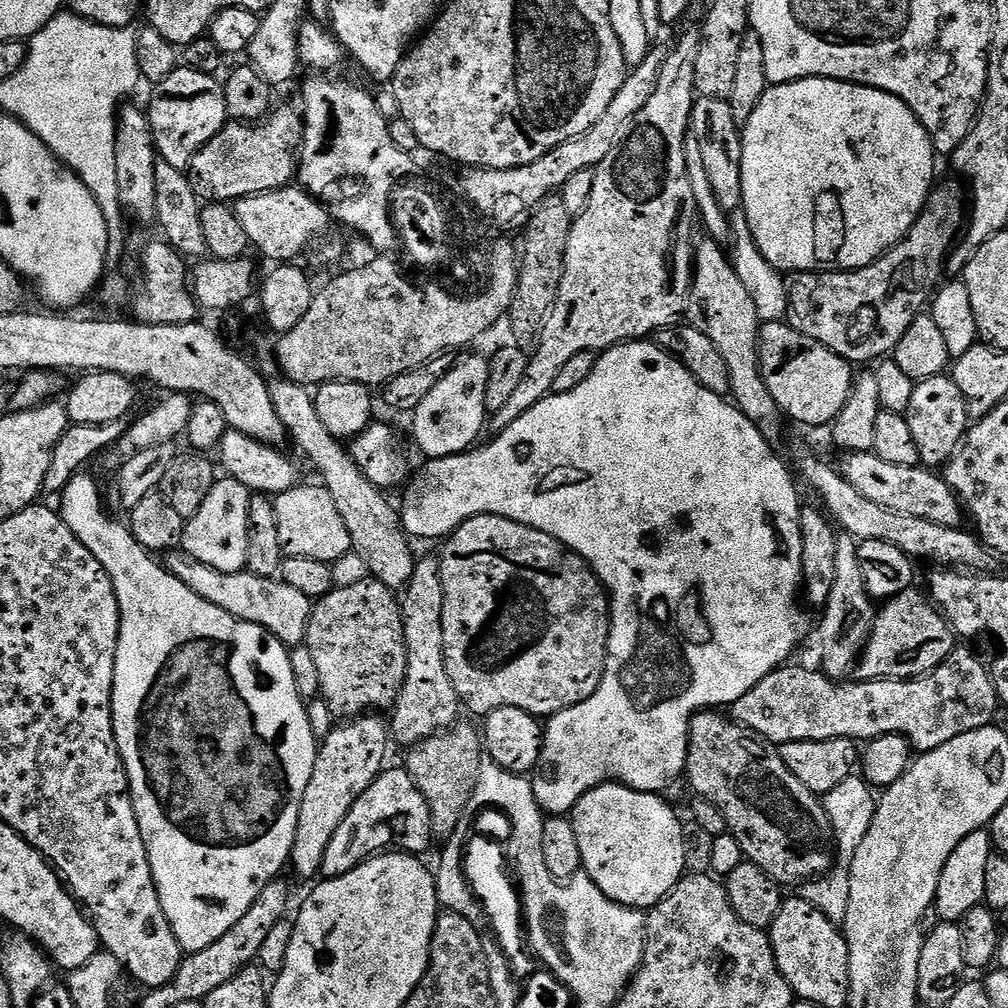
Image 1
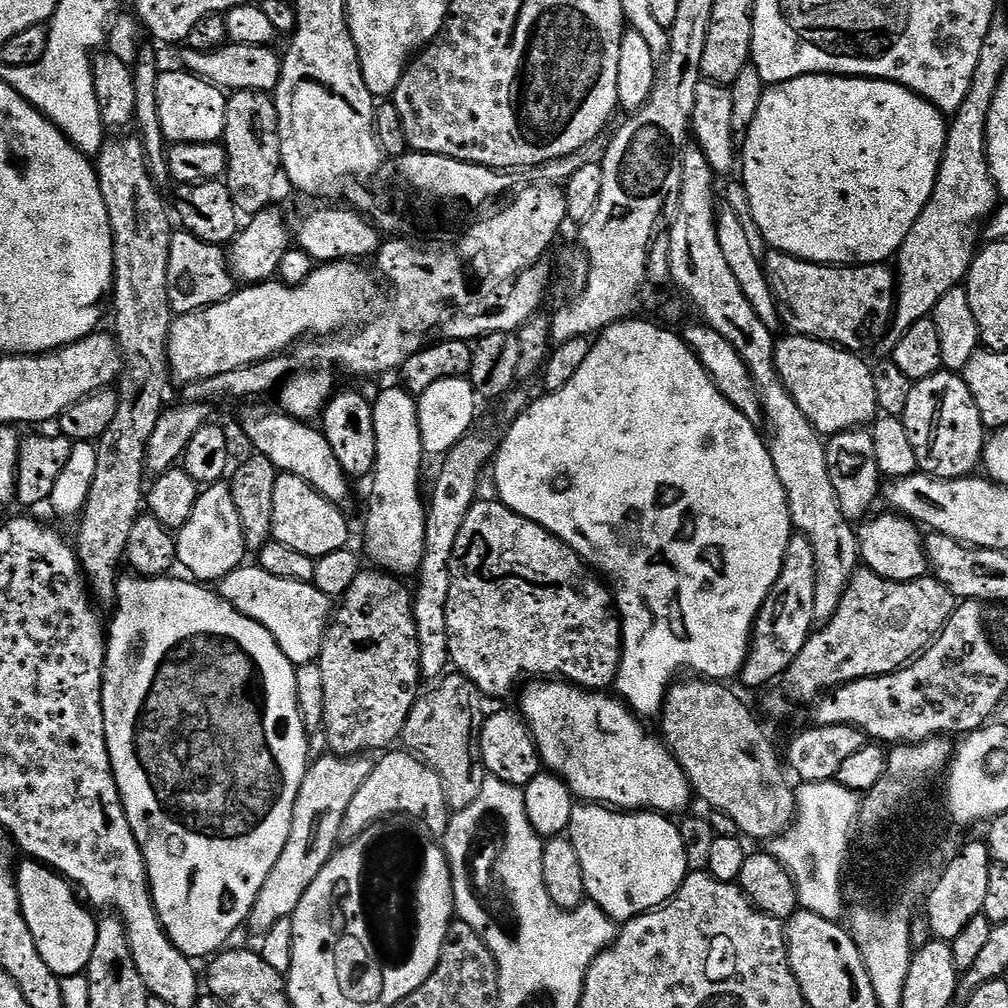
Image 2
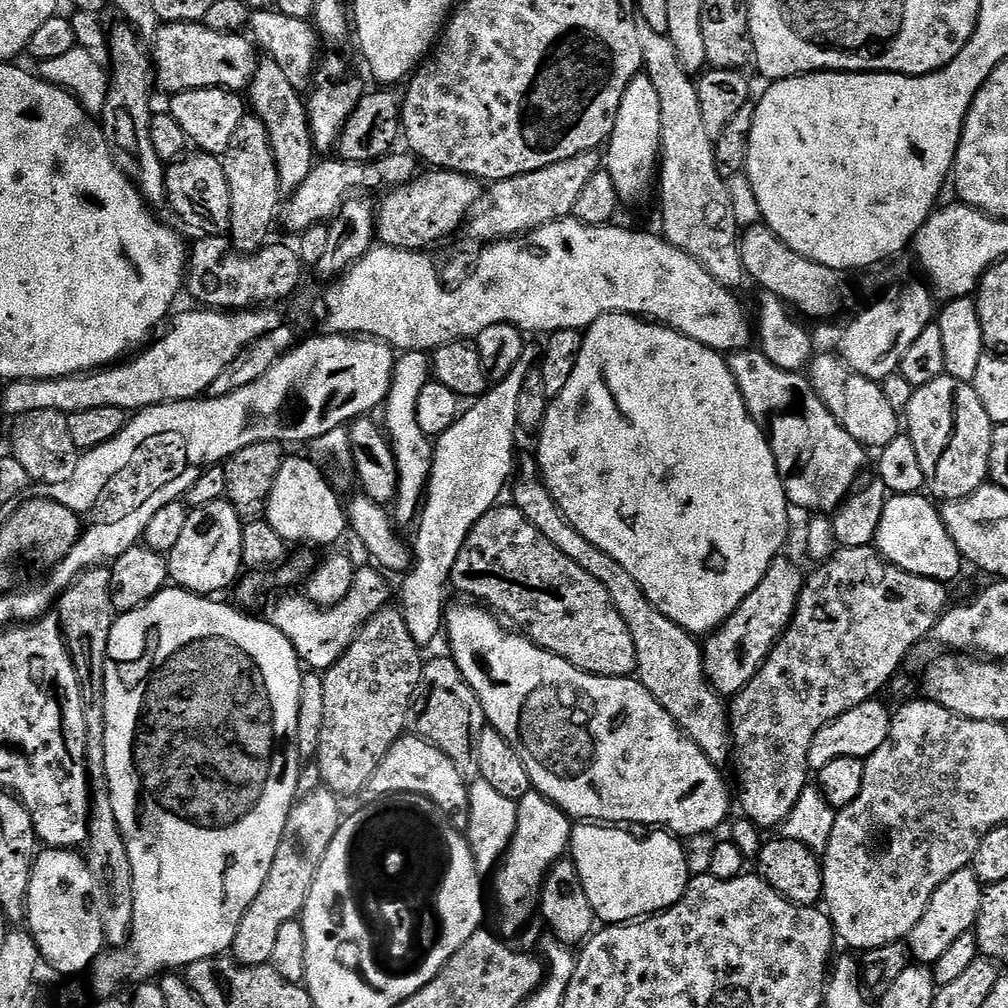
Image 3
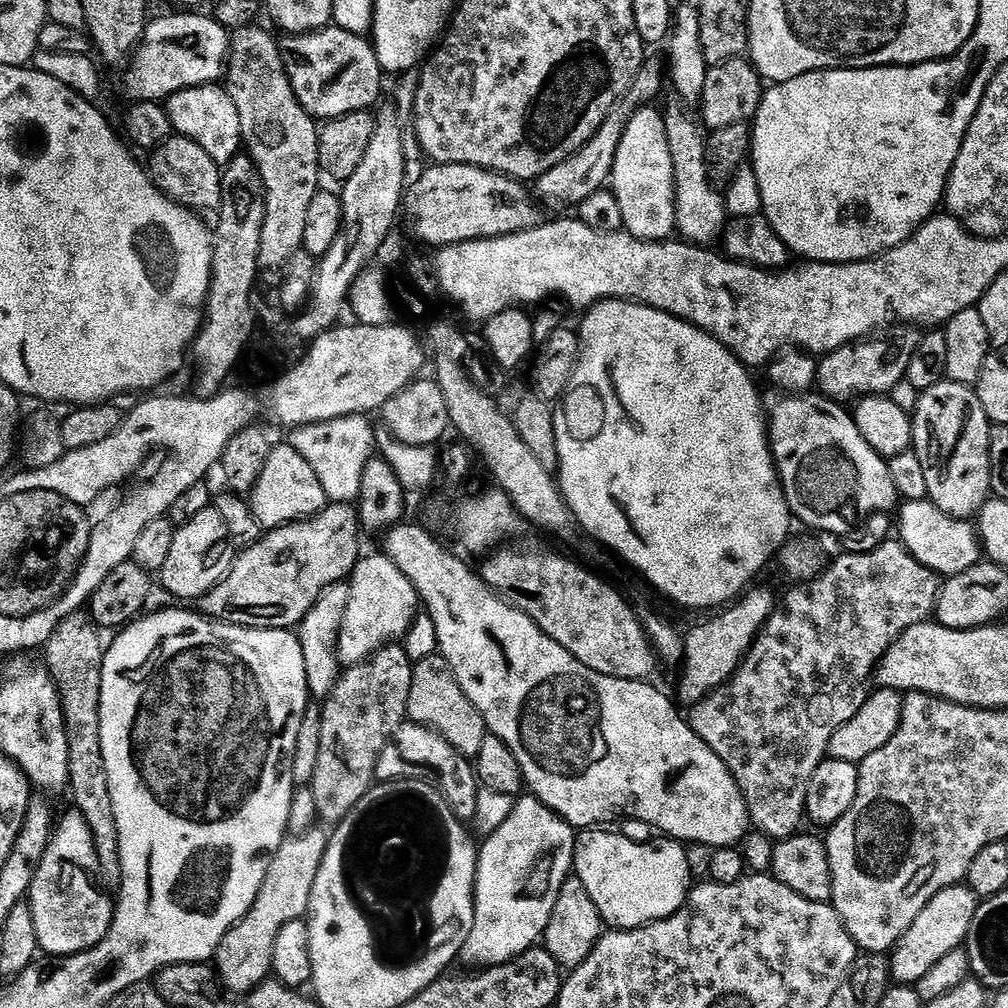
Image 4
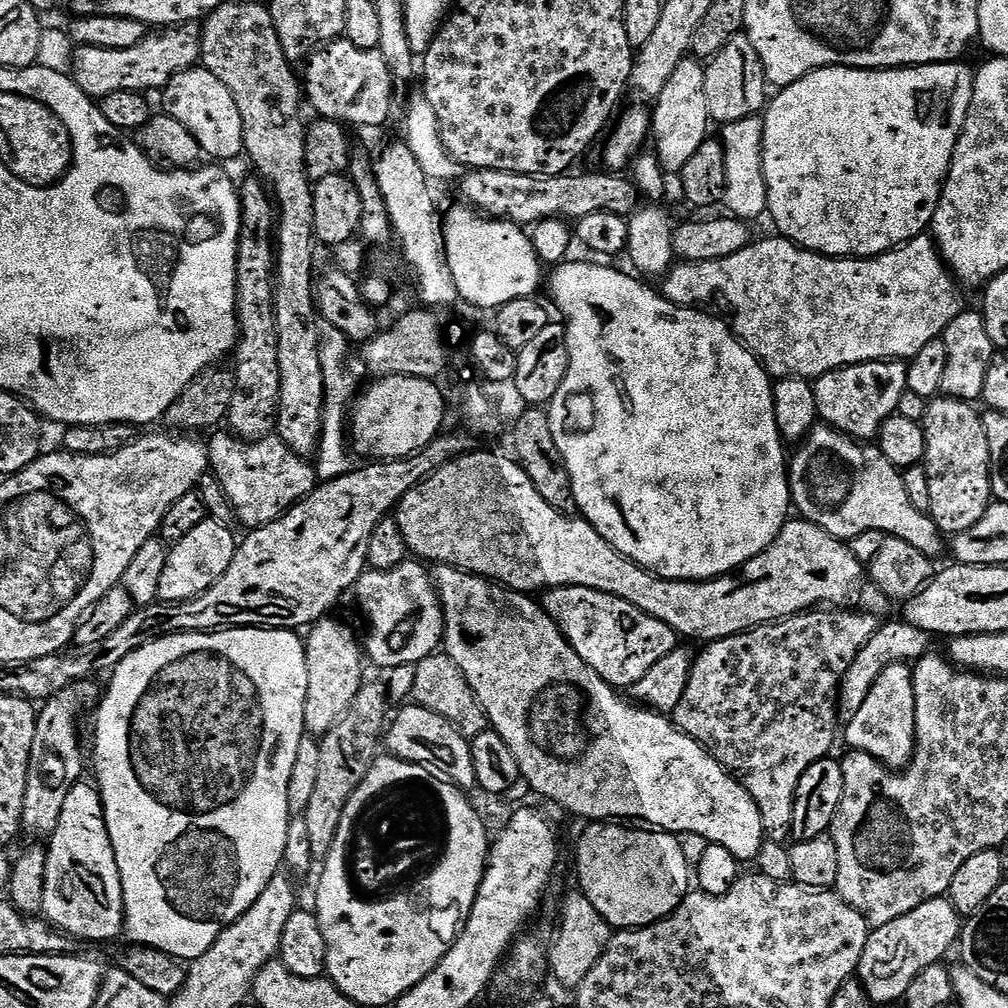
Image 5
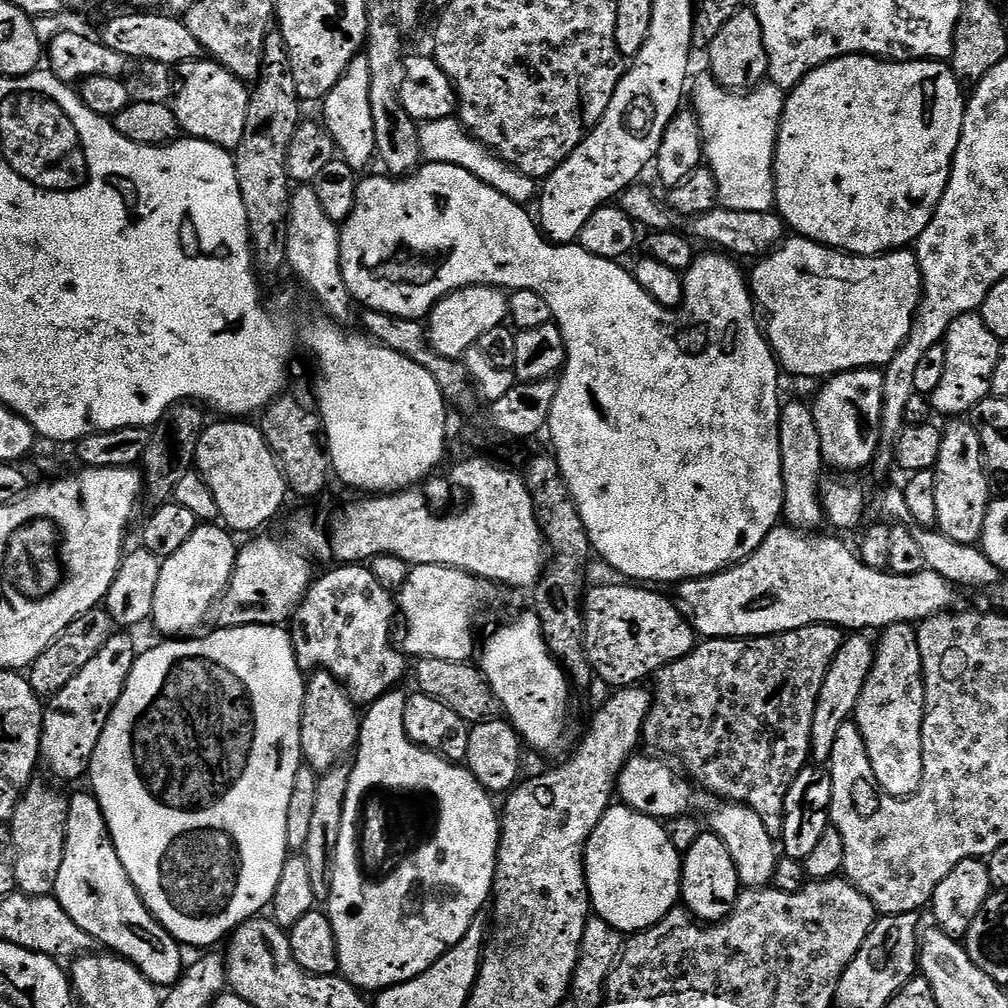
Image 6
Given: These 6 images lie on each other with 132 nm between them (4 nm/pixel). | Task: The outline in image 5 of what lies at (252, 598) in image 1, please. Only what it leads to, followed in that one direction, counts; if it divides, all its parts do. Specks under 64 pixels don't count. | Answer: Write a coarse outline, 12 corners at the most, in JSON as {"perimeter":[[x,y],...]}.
{"perimeter":[[409,558],[354,585],[367,659],[391,670],[441,647],[433,577]]}

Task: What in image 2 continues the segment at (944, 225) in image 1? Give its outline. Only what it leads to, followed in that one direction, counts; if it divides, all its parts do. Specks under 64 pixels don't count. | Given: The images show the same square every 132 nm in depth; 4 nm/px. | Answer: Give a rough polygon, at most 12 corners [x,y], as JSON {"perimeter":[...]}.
{"perimeter":[[762,263],[783,327],[859,349],[894,315],[887,263]]}

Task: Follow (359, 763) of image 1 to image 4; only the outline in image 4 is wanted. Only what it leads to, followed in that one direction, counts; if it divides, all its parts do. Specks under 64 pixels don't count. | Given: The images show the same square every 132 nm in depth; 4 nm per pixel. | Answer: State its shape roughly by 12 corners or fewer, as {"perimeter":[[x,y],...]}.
{"perimeter":[[329,833],[285,839],[216,948],[223,987],[269,979],[278,930],[308,915]]}

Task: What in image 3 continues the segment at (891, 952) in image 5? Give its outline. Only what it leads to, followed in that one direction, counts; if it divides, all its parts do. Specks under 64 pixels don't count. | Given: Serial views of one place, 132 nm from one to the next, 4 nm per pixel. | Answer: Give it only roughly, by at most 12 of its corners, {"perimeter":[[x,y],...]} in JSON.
{"perimeter":[[971,867],[934,890],[906,937],[925,966],[973,931],[983,897]]}

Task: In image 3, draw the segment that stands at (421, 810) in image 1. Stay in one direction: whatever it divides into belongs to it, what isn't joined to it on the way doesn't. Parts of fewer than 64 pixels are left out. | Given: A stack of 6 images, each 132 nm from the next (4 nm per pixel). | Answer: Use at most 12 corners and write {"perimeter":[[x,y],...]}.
{"perimeter":[[415,734],[386,750],[372,798],[425,796],[468,830],[469,785],[438,746]]}

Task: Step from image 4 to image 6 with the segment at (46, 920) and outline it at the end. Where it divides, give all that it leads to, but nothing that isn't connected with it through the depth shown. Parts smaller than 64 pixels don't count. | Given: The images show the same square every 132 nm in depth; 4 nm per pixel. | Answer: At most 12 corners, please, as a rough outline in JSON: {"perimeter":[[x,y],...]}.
{"perimeter":[[95,795],[68,801],[56,901],[157,986],[181,945],[142,902]]}

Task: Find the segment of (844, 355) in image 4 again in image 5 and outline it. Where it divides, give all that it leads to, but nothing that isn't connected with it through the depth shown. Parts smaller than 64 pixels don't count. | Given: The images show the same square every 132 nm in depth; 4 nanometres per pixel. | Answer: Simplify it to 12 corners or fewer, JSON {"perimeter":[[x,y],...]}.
{"perimeter":[[902,360],[817,376],[816,415],[872,442],[908,391]]}

